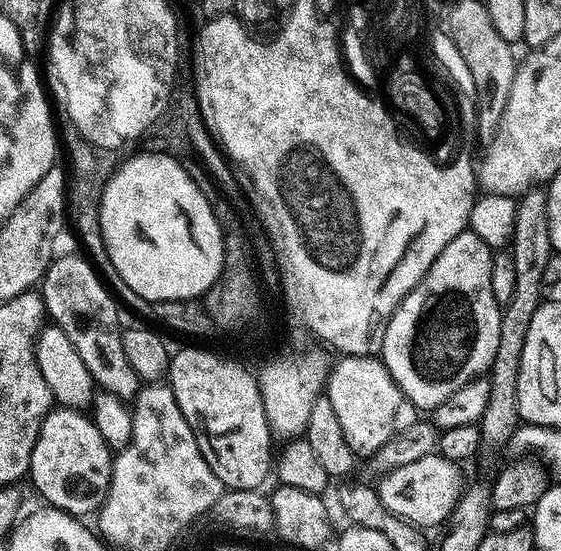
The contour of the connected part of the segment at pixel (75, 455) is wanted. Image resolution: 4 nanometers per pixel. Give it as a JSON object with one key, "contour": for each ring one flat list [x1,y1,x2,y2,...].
{"contour":[[52,408,44,415,38,425,39,434,35,438,35,447,31,453,31,468,29,479,35,485,35,490,44,498,48,507,64,510,66,514,84,516,90,512,98,511,111,480,112,451,97,432,95,423,84,413,75,408]]}

